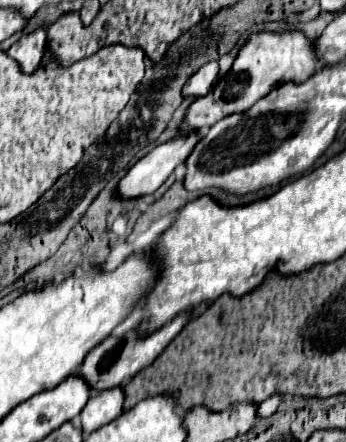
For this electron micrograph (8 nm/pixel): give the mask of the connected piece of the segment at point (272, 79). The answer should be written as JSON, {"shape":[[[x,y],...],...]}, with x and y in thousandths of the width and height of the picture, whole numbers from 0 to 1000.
{"shape":[[[832,68],[803,77],[728,77],[723,90],[694,109],[671,158],[636,176],[607,213],[578,217],[549,235],[514,294],[526,308],[549,308],[578,290],[607,290],[671,253],[717,249],[717,240],[740,235],[751,222],[763,222],[763,213],[780,213],[780,204],[809,195],[809,186],[873,186],[879,176],[896,176],[913,154],[919,131],[908,122],[908,95],[896,95],[873,72]]]}

